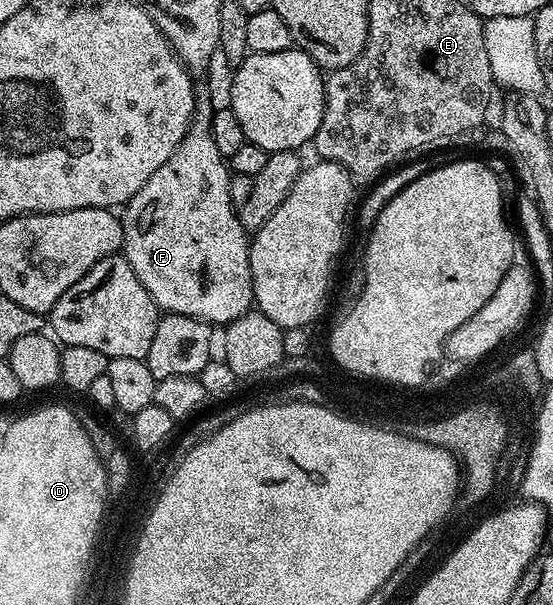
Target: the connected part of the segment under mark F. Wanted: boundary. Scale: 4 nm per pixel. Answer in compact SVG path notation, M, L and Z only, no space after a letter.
M202 100L195 105L194 119L190 121L190 131L184 136L184 140L180 140L180 144L172 156L168 156L168 160L164 160L164 164L160 164L160 168L156 168L156 172L152 172L152 176L144 188L140 188L140 192L136 192L136 196L132 196L130 201L126 203L121 211L122 220L122 250L124 257L128 260L128 264L132 264L132 272L136 272L136 276L140 280L140 284L144 284L144 288L152 296L152 300L158 306L159 311L167 314L183 314L189 318L199 318L201 322L207 324L225 324L234 322L240 315L247 313L255 305L254 301L254 285L252 284L252 272L250 271L250 243L248 231L242 227L242 221L238 219L236 207L232 204L232 200L228 196L228 180L231 171L228 169L227 159L223 158L213 136L210 135L210 120L212 109L209 101Z

